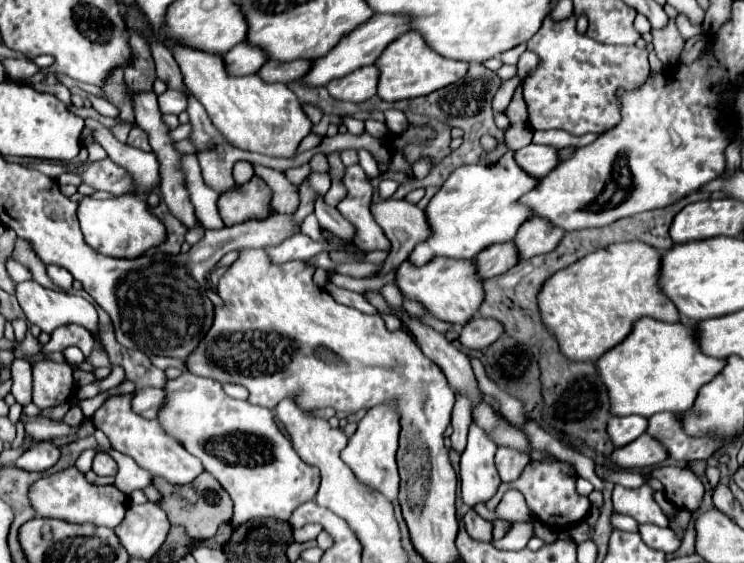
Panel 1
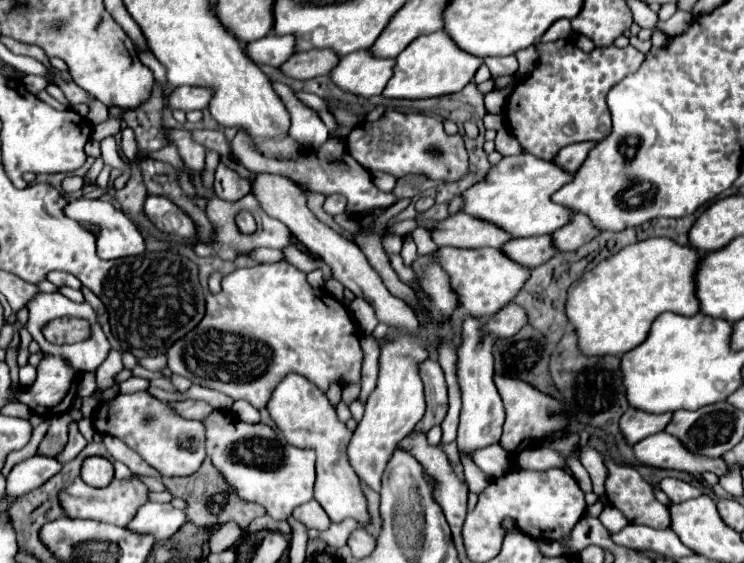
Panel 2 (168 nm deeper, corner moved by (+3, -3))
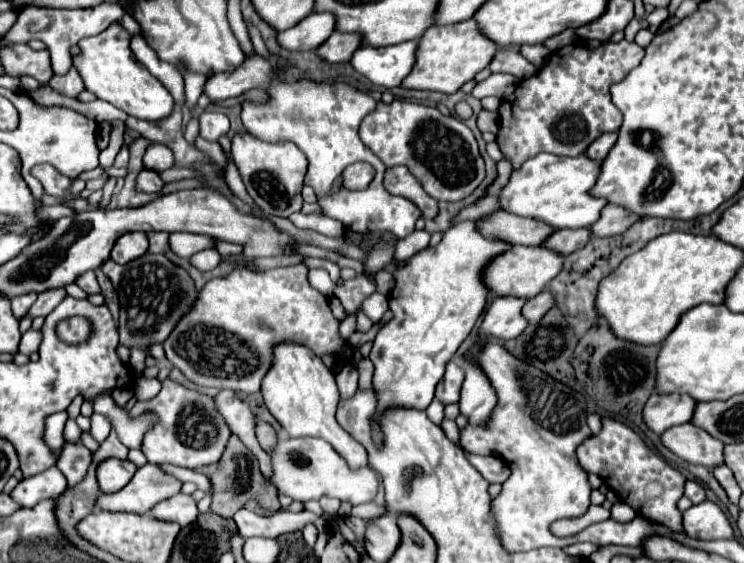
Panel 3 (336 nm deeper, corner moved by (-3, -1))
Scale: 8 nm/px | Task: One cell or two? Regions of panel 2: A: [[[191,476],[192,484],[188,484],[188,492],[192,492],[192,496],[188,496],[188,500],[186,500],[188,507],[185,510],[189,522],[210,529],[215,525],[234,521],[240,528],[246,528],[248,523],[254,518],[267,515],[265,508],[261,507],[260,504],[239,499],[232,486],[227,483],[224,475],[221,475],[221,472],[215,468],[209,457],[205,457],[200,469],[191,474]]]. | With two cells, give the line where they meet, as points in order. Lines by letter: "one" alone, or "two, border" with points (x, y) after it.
A: one

